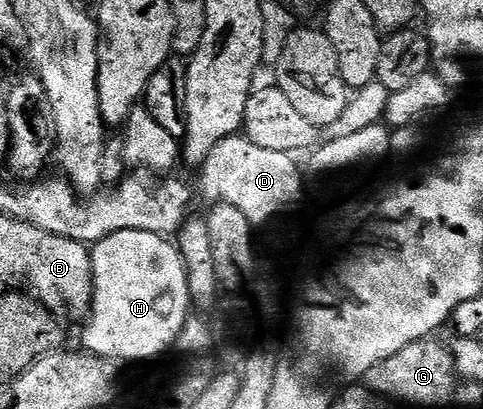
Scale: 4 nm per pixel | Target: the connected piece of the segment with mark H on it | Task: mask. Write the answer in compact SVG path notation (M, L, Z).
M123 230L106 236L102 241L91 247L92 252L92 312L87 319L88 327L84 330L83 349L89 354L96 354L99 358L115 358L121 364L128 362L144 362L147 358L156 358L164 354L172 345L177 345L178 339L183 335L184 322L190 317L190 299L188 296L188 273L184 267L184 261L180 255L179 245L169 240L163 234L146 232L145 230Z

